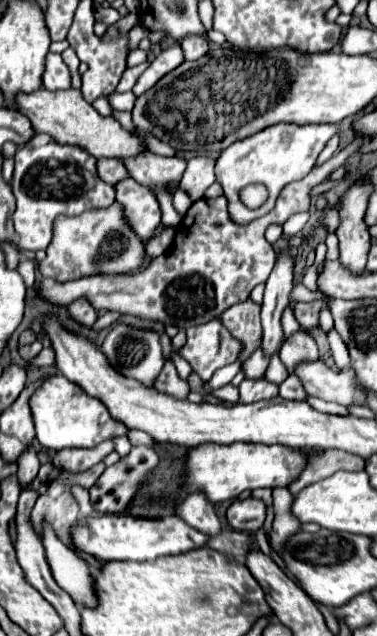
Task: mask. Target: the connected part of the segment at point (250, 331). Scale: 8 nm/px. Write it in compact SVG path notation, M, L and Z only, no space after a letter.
M252 298L234 304L224 314L224 324L230 330L230 334L242 342L240 362L244 362L248 356L252 356L262 346L262 324L260 324L260 304L256 304Z

